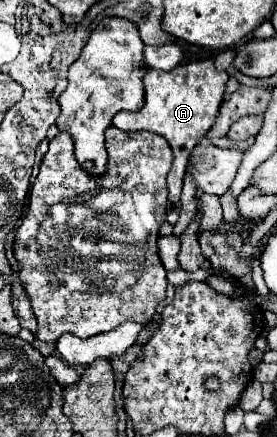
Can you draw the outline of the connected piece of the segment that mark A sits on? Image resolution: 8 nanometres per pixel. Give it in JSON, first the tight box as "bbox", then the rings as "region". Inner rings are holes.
{"bbox":[114,59,228,225],"region":[[[212,59],[194,61],[178,65],[172,71],[158,71],[150,69],[144,77],[144,89],[146,89],[146,103],[138,113],[122,111],[114,117],[114,127],[122,131],[140,131],[148,129],[152,133],[162,135],[168,145],[174,151],[174,163],[168,175],[168,215],[166,221],[174,225],[178,221],[180,213],[180,191],[182,191],[182,179],[186,173],[186,163],[190,157],[190,151],[196,147],[198,139],[208,133],[208,129],[214,125],[214,119],[218,115],[220,103],[224,99],[224,89],[228,83],[228,73],[218,71],[214,67]]]}

